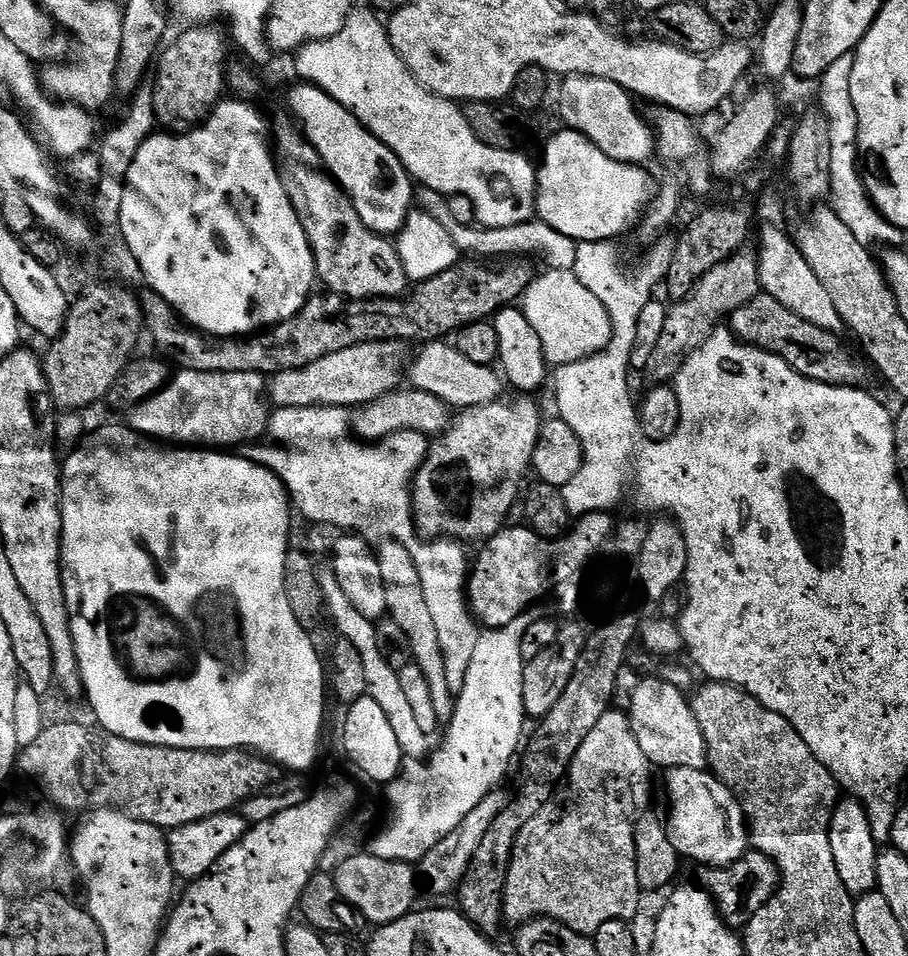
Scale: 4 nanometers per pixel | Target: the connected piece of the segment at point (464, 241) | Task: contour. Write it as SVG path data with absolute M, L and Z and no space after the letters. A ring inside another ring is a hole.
M427 190L421 191L421 193L421 196L420 193L418 196L419 207L432 215L445 228L460 254L471 254L476 258L526 256L535 258L541 265L544 263L544 266L551 270L572 271L578 245L577 241L566 238L566 234L558 234L558 230L554 230L545 220L533 218L527 220L525 224L506 226L505 228L486 228L459 224L454 222L454 218L450 218L450 210L446 210L446 199L441 193Z

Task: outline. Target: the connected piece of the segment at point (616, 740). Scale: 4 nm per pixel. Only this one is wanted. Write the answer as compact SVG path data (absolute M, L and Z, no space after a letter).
M609 710L602 714L568 767L568 793L560 809L540 812L517 838L502 887L503 907L520 908L519 919L524 922L533 918L559 920L570 930L585 934L595 934L611 920L633 920L641 911L642 897L636 869L636 821L649 811L651 771L648 759L634 738L627 711Z

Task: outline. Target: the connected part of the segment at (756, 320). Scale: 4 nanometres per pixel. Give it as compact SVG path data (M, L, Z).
M763 294L755 296L750 302L746 302L746 306L732 312L730 323L731 335L737 341L782 358L782 362L786 362L795 372L814 382L839 388L863 389L867 385L864 383L868 380L868 372L870 373L869 365L863 359L855 360L837 333L827 332L798 318L798 314L786 310L786 306L782 306L782 302L777 302L775 298Z

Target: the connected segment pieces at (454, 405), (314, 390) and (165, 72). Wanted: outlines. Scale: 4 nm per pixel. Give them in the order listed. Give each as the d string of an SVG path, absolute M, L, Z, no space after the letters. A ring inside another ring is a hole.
M428 342L416 356L416 361L406 368L406 380L418 392L429 392L447 404L449 409L482 408L486 404L495 404L501 399L502 380L489 365L470 362L463 354L448 342ZM492 371L494 373L492 373Z
M359 344L346 350L338 350L338 354L326 354L326 358L318 358L318 362L310 362L310 366L302 366L298 370L278 372L266 384L266 396L276 408L346 408L355 410L365 404L382 398L387 392L397 391L402 372L396 369L396 364L388 360L392 356L393 345Z
M216 26L190 27L184 30L182 38L174 46L159 53L154 68L156 80L152 84L153 112L157 125L165 124L168 127L165 129L168 130L195 126L207 120L212 109L225 95L226 67L224 68L224 56L220 53L220 32L212 27Z

